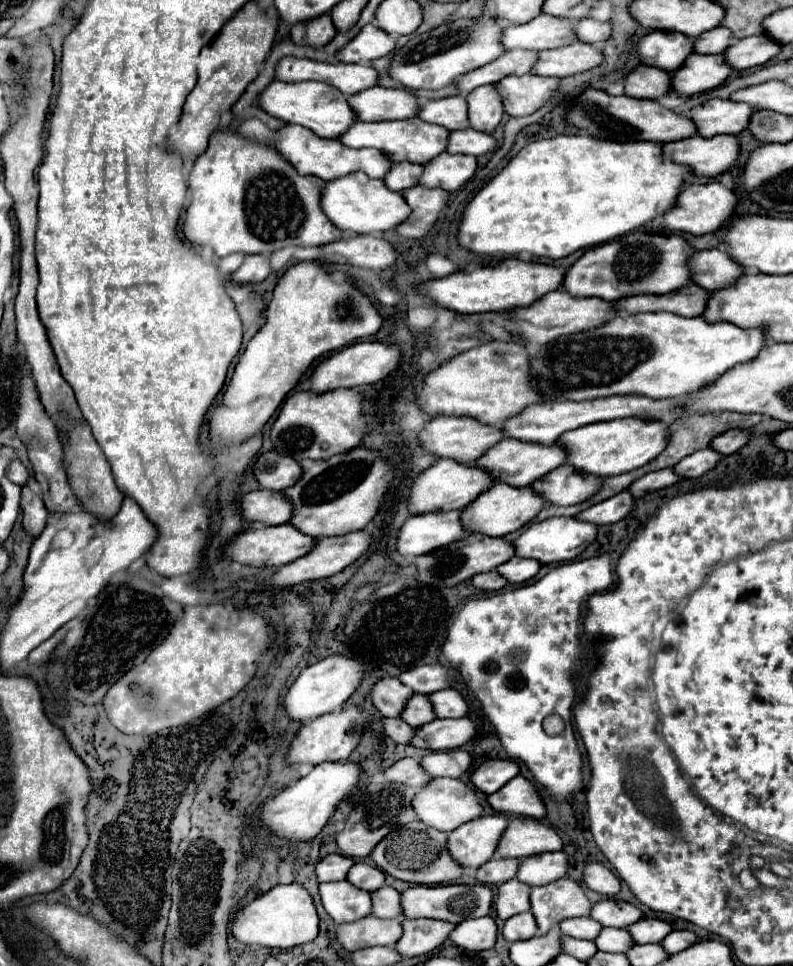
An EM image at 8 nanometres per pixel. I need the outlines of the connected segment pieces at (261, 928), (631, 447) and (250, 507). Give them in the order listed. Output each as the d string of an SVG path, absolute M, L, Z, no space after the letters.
M299 883L289 885L275 885L261 897L257 897L253 903L243 907L235 915L233 923L233 935L247 943L247 945L263 945L263 947L277 947L277 949L289 949L295 945L309 943L319 933L319 915L315 909L315 903L307 889Z
M613 419L613 421L583 425L575 431L563 433L559 441L567 449L569 465L573 465L583 473L609 477L633 471L649 463L653 457L657 457L669 441L669 431L665 423L653 423L643 419Z
M257 489L243 497L241 501L243 517L251 521L261 521L267 525L283 525L293 517L293 503L285 493L277 493L271 489Z

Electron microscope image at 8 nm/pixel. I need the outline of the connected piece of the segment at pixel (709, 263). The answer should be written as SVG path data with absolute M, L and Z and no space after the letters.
M723 249L693 253L691 269L695 275L693 281L707 291L731 287L741 275L745 275L745 269L737 261L733 261L733 257L729 257L729 253Z

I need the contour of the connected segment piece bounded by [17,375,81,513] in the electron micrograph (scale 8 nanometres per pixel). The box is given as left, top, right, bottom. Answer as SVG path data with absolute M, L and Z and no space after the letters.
M23 375L23 381L21 381L17 435L29 449L29 459L31 459L31 465L35 471L35 479L39 481L39 485L43 489L43 503L45 503L47 511L49 513L69 513L69 511L81 509L81 501L69 483L69 473L67 473L67 467L63 461L63 445L57 437L57 429L53 427L53 421L49 421L49 415L45 413L41 401L37 397L33 379L29 375Z

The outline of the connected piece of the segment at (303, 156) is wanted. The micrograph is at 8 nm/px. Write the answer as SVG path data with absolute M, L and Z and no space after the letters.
M285 125L283 129L277 131L279 139L273 143L273 147L277 151L281 151L281 155L301 173L301 175L315 175L319 179L333 181L339 177L345 177L353 171L363 171L373 179L383 179L393 163L377 149L349 149L345 147L339 139L323 139L317 137L313 131L301 127L301 125Z

